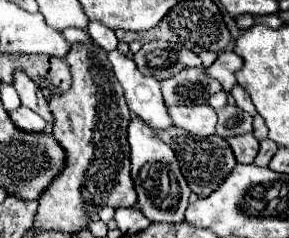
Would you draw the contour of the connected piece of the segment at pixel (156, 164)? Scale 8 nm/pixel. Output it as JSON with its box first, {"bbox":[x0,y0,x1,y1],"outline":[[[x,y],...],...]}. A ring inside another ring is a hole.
{"bbox":[129,118,191,222],"outline":[[[139,118],[129,124],[129,146],[131,146],[131,176],[137,190],[137,206],[149,222],[183,222],[189,204],[191,188],[181,174],[179,162],[173,150],[163,144],[157,134],[145,126]]]}

